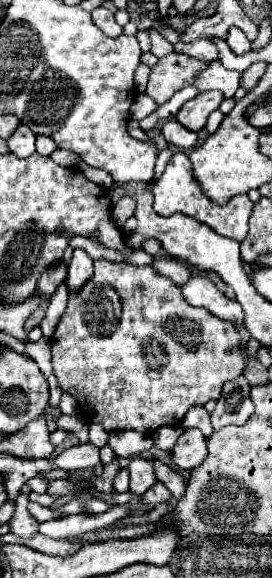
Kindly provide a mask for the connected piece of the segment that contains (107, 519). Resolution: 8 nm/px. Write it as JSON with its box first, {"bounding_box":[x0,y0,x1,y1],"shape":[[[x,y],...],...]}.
{"bounding_box":[39,504,131,540],"shape":[[[121,504],[121,506],[113,506],[111,510],[97,514],[97,516],[65,516],[65,518],[57,518],[57,520],[49,520],[39,524],[39,532],[49,536],[49,538],[57,538],[57,540],[71,540],[71,538],[79,538],[85,532],[91,530],[99,530],[105,528],[113,522],[117,522],[119,518],[131,514],[131,506],[129,504]]]}

